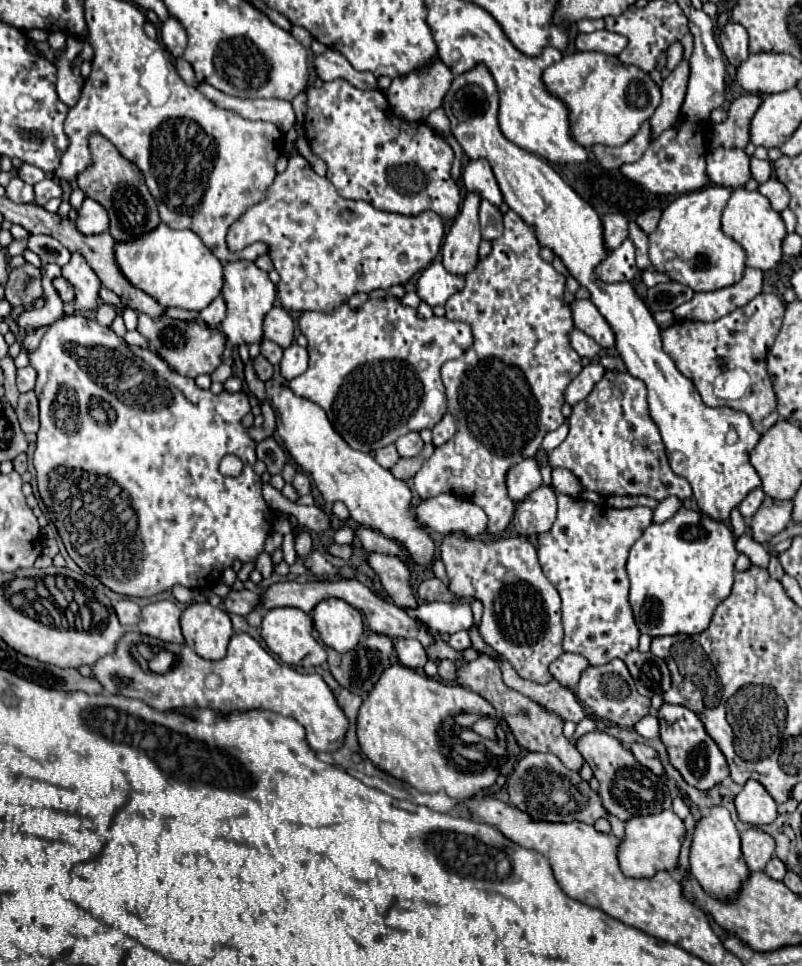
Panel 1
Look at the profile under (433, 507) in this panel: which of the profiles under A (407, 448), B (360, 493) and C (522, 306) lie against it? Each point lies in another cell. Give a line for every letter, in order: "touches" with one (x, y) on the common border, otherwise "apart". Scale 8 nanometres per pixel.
A: apart
B: touches (419, 520)
C: touches (462, 499)

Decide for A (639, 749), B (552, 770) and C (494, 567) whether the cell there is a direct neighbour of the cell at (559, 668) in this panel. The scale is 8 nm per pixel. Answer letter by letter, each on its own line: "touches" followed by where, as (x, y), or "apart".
A: apart
B: apart
C: touches (551, 662)

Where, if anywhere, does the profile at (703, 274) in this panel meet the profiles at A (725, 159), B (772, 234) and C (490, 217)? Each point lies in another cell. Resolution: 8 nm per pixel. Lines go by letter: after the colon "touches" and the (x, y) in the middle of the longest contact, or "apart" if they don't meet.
A: touches (721, 185)
B: touches (728, 235)
C: apart

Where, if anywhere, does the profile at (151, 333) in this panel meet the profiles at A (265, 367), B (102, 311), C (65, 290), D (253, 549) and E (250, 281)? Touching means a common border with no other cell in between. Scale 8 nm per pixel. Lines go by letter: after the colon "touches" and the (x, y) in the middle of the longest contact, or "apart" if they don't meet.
A: apart
B: apart
C: apart
D: touches (170, 365)
E: touches (224, 334)

